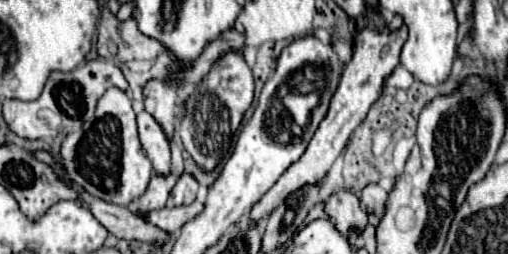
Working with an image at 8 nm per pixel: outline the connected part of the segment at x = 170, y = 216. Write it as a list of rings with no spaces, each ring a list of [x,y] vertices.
[[[192,202],[186,208],[162,208],[162,210],[154,210],[150,212],[150,216],[142,216],[146,220],[150,220],[152,224],[156,224],[158,228],[166,230],[166,232],[178,232],[188,220],[192,220],[194,216],[198,216],[202,212],[204,204],[202,202]]]

